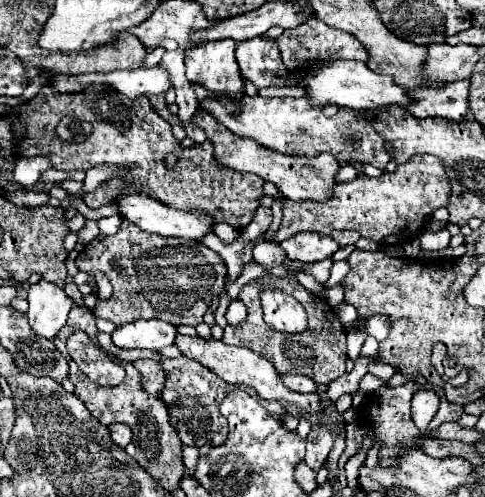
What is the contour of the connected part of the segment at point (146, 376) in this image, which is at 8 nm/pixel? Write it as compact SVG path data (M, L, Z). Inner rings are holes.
M139 359L133 365L141 373L141 387L149 395L159 395L159 391L163 391L163 375L159 371L159 363L151 359Z

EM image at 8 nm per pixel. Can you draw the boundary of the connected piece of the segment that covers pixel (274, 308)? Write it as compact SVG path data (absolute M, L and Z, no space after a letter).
M263 289L261 305L265 321L275 331L301 333L307 327L307 313L297 303L295 297L283 293L281 289Z

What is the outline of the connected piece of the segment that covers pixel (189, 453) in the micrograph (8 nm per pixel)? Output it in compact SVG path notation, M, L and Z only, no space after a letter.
M183 447L183 461L185 461L185 467L187 467L187 475L191 479L193 479L193 473L195 473L197 459L199 459L199 449L197 447Z

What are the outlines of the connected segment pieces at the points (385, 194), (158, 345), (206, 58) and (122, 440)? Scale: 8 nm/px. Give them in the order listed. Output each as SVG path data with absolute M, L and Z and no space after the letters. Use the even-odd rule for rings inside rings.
M415 155L399 165L395 173L357 177L349 183L339 183L339 187L335 187L335 199L327 199L327 203L295 203L287 199L283 203L283 223L275 233L275 241L281 243L301 231L329 235L333 229L353 229L359 231L361 237L381 245L405 245L421 235L435 209L447 207L449 197L451 185L443 161L435 155Z
M139 319L133 323L119 325L113 333L113 345L119 349L163 349L173 343L177 331L175 325L159 319Z
M233 39L195 45L185 55L187 79L199 81L209 91L227 91L233 99L241 99L243 79L235 59L235 47L237 43Z
M123 423L109 425L109 433L111 433L113 443L117 443L119 447L125 447L131 441L131 429L127 425L123 425Z

